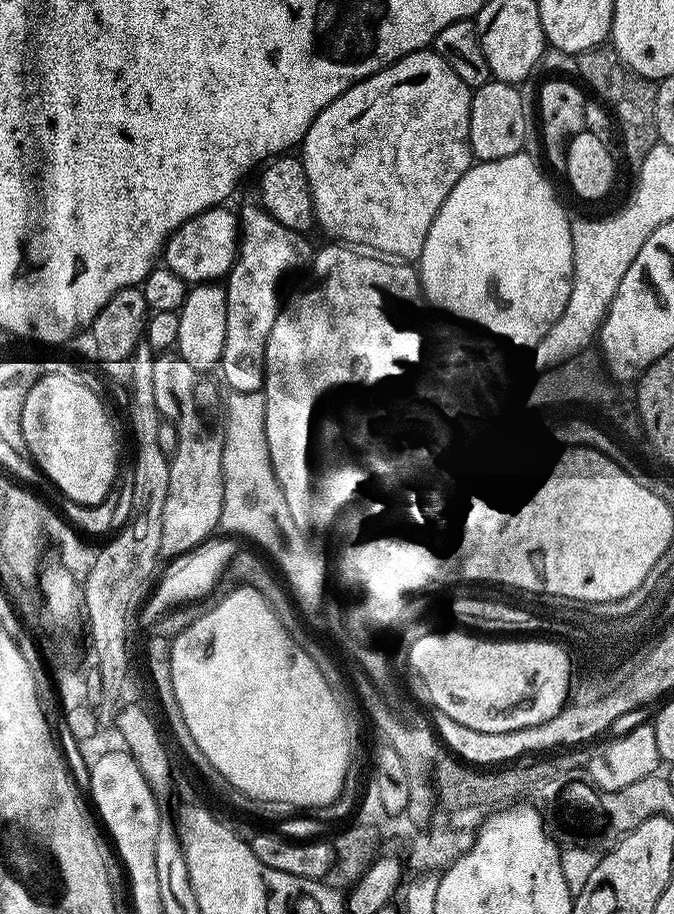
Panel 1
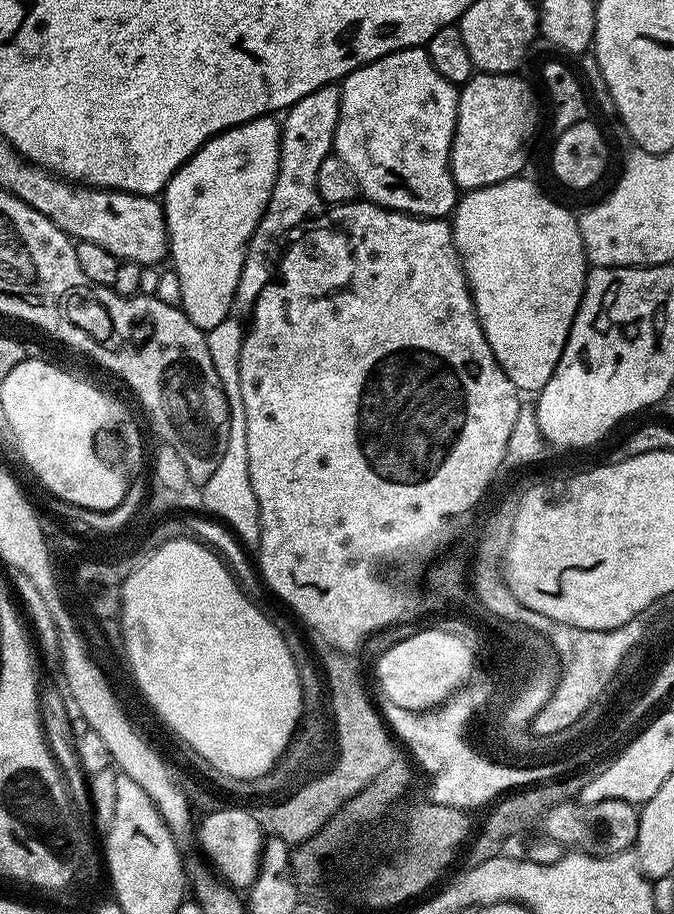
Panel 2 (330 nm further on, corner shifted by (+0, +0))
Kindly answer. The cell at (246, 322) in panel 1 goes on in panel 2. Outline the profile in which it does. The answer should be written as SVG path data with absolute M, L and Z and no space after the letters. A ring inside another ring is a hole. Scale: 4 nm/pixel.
M327 84L314 94L306 94L297 104L287 109L280 124L280 160L279 174L275 179L270 202L259 220L256 232L248 244L246 260L243 262L241 277L235 290L233 313L240 318L247 317L255 307L262 290L271 283L274 276L274 264L270 262L270 252L282 234L298 225L306 218L315 219L324 203L318 194L318 171L330 155L333 155L332 143L338 126L340 113L340 88L336 84Z

